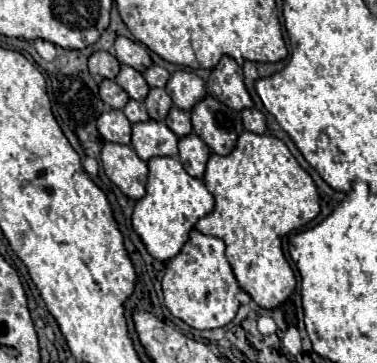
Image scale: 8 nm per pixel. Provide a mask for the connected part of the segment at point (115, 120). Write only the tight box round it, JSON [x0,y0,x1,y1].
[97,109,131,145]

